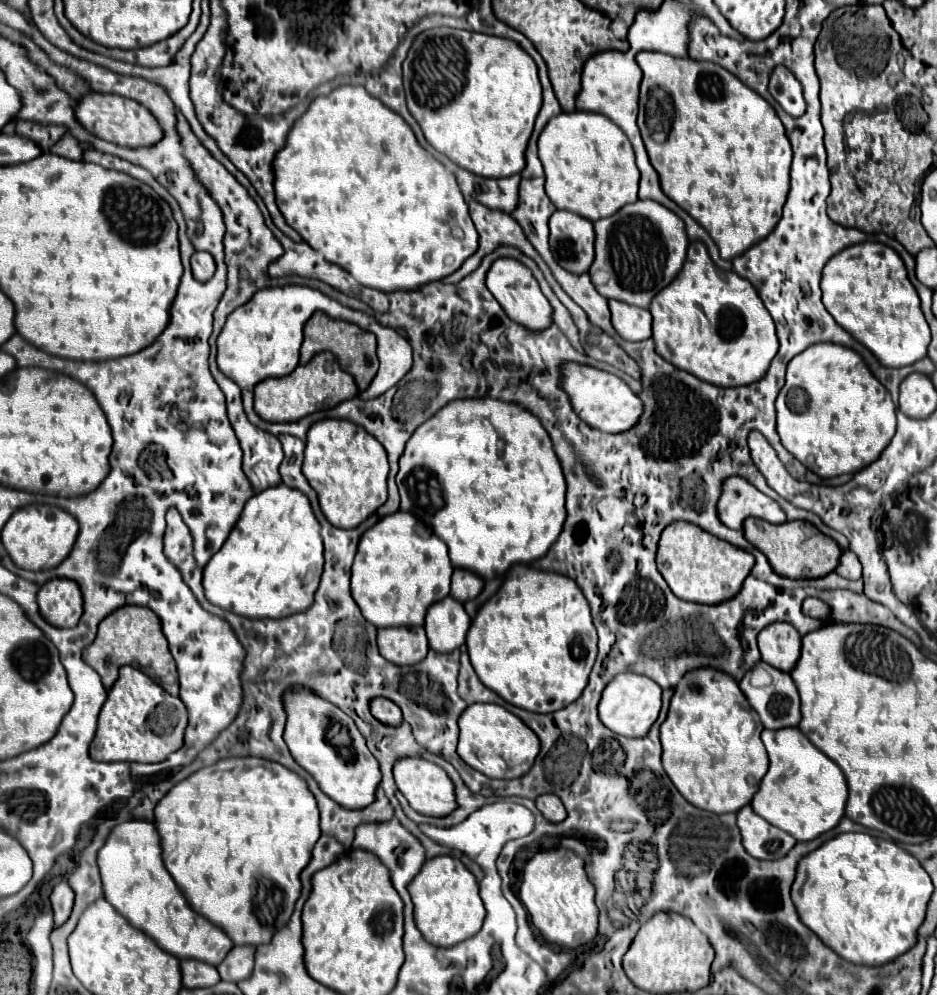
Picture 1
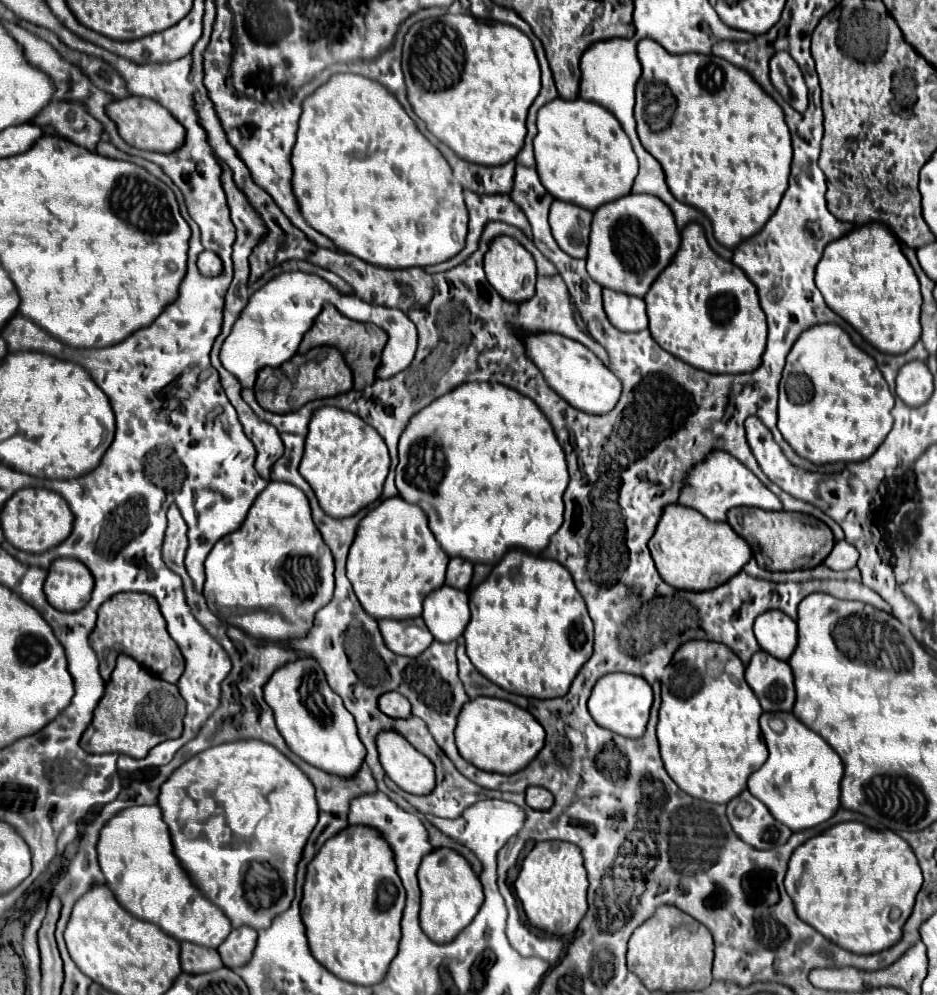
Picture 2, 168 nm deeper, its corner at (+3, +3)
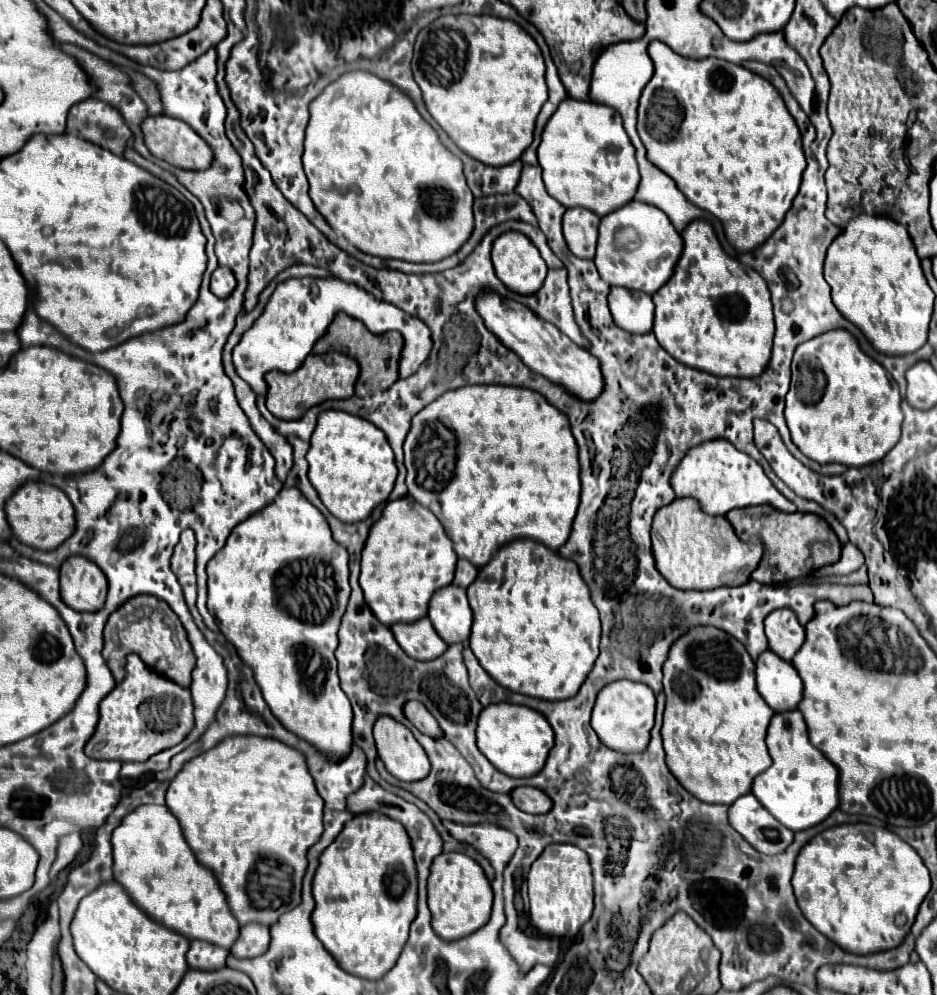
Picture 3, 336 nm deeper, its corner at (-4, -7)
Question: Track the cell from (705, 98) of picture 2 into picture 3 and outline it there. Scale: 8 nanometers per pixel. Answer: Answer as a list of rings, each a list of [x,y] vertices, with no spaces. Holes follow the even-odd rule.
[[[652,40],[650,42],[648,54],[652,58],[652,62],[654,62],[654,76],[646,84],[646,88],[642,90],[640,108],[638,108],[638,134],[640,134],[642,144],[646,146],[646,158],[654,166],[658,166],[662,172],[666,172],[676,182],[678,190],[686,196],[688,202],[692,202],[694,206],[698,206],[704,212],[710,212],[712,216],[716,216],[724,224],[726,238],[728,238],[728,242],[732,244],[732,248],[736,252],[750,252],[750,250],[754,250],[756,246],[760,246],[782,224],[786,212],[792,206],[794,196],[798,194],[802,172],[806,168],[798,126],[796,126],[794,118],[790,116],[790,112],[788,112],[780,92],[768,80],[764,80],[762,76],[758,76],[758,74],[754,74],[754,72],[750,72],[750,70],[746,70],[746,68],[742,68],[738,64],[732,64],[732,62],[726,62],[726,60],[720,60],[720,58],[702,58],[702,60],[684,58],[684,56],[676,54],[668,44],[664,44],[660,40]]]

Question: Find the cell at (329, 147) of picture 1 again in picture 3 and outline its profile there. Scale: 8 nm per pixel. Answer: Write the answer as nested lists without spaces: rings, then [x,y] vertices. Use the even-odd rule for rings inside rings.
[[[352,70],[342,74],[336,82],[328,84],[318,98],[310,104],[310,122],[306,128],[306,142],[304,142],[304,170],[310,182],[310,198],[320,210],[320,214],[330,222],[330,226],[344,234],[356,248],[360,248],[366,254],[380,256],[380,258],[398,258],[408,262],[438,262],[440,258],[446,258],[448,254],[454,254],[472,234],[474,218],[472,218],[472,202],[474,196],[466,184],[464,172],[462,172],[462,160],[454,156],[438,138],[436,130],[420,116],[414,102],[394,84],[388,80],[382,80],[370,72],[364,70]]]

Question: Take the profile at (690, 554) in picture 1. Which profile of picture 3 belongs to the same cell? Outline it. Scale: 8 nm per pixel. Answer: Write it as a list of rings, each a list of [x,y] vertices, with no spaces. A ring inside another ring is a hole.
[[[676,498],[674,502],[662,506],[654,514],[650,536],[658,572],[678,590],[742,586],[750,580],[750,572],[758,566],[762,556],[760,546],[750,546],[734,534],[726,516],[704,514],[692,498]],[[724,545],[726,548],[723,548]]]

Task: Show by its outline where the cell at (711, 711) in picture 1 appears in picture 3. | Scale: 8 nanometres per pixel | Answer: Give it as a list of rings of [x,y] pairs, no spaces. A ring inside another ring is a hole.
[[[694,626],[670,646],[662,672],[666,694],[662,740],[670,772],[702,802],[730,806],[736,798],[748,794],[754,778],[772,764],[764,738],[774,710],[756,690],[754,660],[732,634],[716,626]]]

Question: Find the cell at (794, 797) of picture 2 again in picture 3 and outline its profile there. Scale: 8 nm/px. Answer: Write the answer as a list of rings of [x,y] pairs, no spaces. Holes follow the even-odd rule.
[[[800,710],[774,714],[768,726],[766,744],[772,766],[758,774],[752,784],[752,794],[758,802],[792,832],[806,830],[830,816],[838,806],[838,768],[812,746]]]

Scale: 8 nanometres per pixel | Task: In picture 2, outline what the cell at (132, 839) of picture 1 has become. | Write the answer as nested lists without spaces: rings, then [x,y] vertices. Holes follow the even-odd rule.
[[[157,804],[121,810],[103,826],[97,842],[99,866],[105,874],[105,882],[127,912],[157,924],[165,934],[179,942],[219,948],[231,932],[229,918],[199,894],[171,848],[169,830]]]

